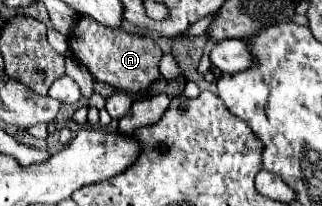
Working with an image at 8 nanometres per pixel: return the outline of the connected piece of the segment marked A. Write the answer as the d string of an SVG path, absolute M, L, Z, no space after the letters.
M80 19L70 39L76 41L70 43L76 59L100 83L108 83L122 91L142 91L148 89L160 77L158 67L160 67L162 51L150 37L138 37L122 29L110 29L94 19Z

